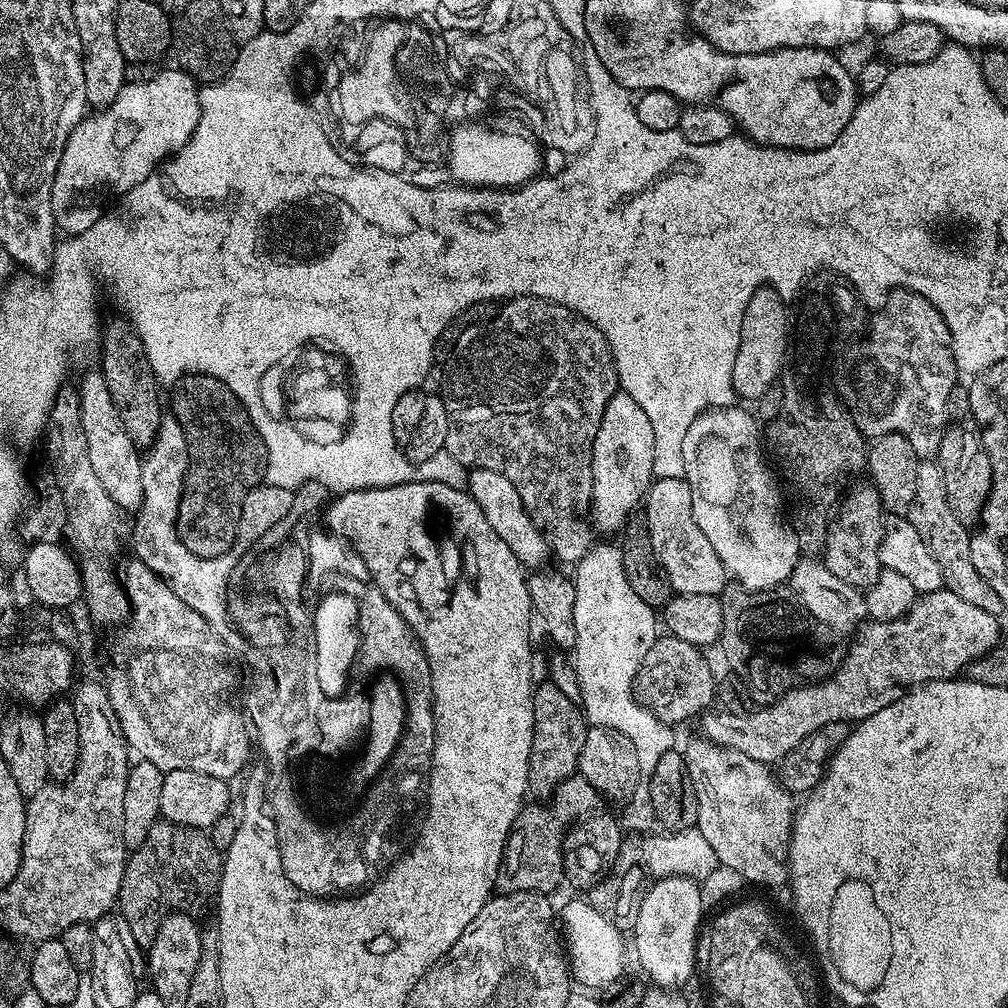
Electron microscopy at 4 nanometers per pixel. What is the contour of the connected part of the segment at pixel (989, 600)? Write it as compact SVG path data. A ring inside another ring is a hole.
M921 463L918 470L918 490L914 493L914 502L908 508L906 516L911 520L914 530L922 534L922 542L926 542L934 562L938 562L944 587L958 594L958 598L970 602L970 606L978 606L978 610L986 610L986 614L991 616L1003 617L1006 606L1002 598L994 594L994 586L990 586L990 582L986 582L986 578L982 578L982 574L978 574L978 569L974 566L974 557L970 555L972 537L969 529L964 529L965 521L952 509L939 463Z

